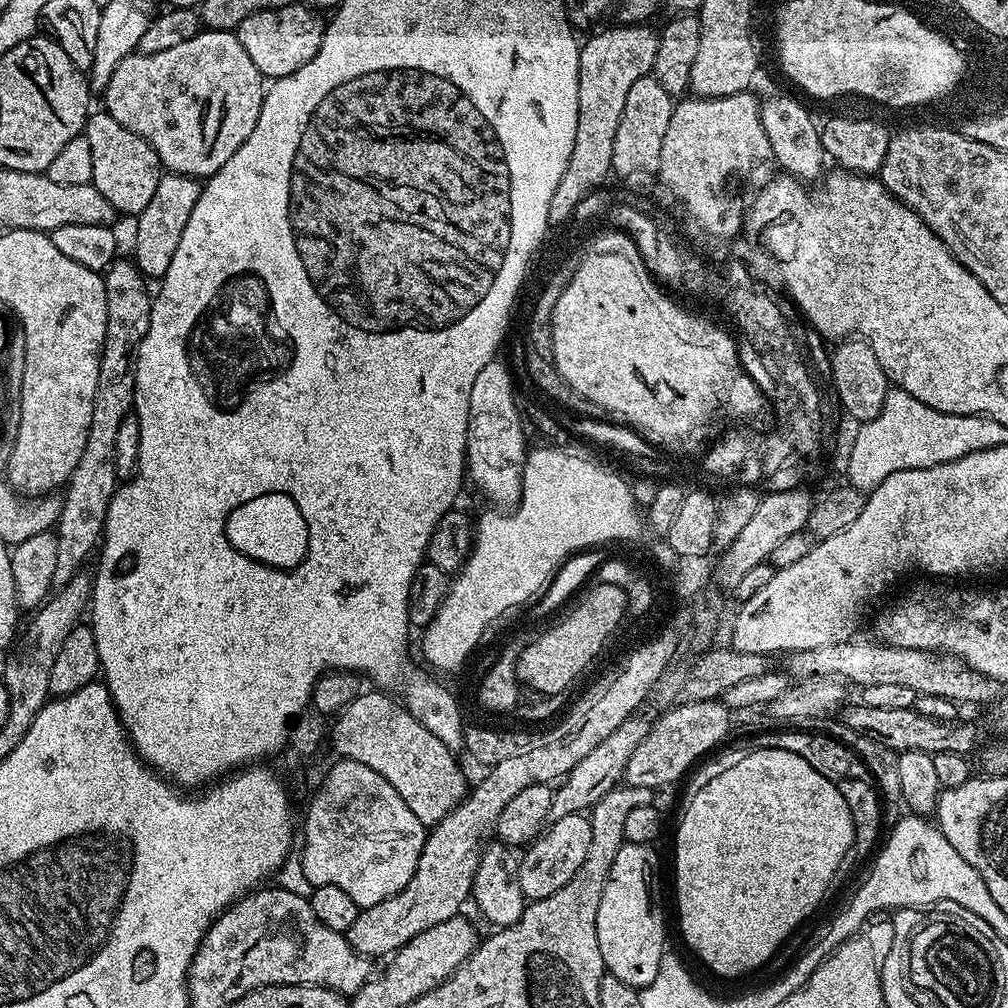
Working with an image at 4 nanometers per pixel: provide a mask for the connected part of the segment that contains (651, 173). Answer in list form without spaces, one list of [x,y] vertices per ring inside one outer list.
[[[650,74],[638,78],[626,94],[626,107],[622,110],[622,122],[618,122],[618,134],[614,134],[614,158],[611,175],[624,180],[628,188],[648,188],[657,183],[662,158],[662,137],[666,126],[670,126],[670,114],[674,107],[674,97],[662,90],[657,80]]]

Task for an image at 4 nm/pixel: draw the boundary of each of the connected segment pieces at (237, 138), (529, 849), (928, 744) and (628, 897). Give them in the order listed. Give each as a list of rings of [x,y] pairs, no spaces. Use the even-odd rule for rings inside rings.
[[[201,30],[194,38],[170,50],[158,50],[158,54],[137,50],[122,58],[103,90],[102,108],[122,122],[126,130],[134,130],[138,138],[146,138],[167,171],[207,178],[222,170],[222,166],[234,158],[234,150],[250,138],[250,130],[254,130],[254,122],[258,122],[262,110],[265,91],[266,78],[258,66],[250,62],[250,54],[242,50],[242,42],[238,42],[235,31]]]
[[[575,812],[566,818],[552,820],[544,831],[523,849],[520,856],[518,882],[522,882],[524,900],[531,902],[550,898],[554,890],[562,890],[566,882],[574,878],[578,866],[586,858],[586,850],[590,850],[590,822],[587,815]]]
[[[859,702],[850,704],[843,709],[845,712],[842,712],[844,724],[850,726],[850,730],[858,730],[858,734],[866,734],[870,738],[882,742],[897,754],[910,750],[922,750],[931,756],[935,756],[937,752],[972,754],[976,748],[976,743],[980,740],[980,732],[974,725],[926,718],[926,714],[918,714],[915,707],[906,710],[881,710],[875,706],[866,706]]]
[[[625,842],[614,858],[614,866],[610,866],[606,890],[602,890],[602,902],[598,902],[598,950],[602,950],[607,975],[637,990],[654,982],[666,951],[664,904],[660,901],[660,880],[656,877],[660,860],[654,849],[652,844]]]

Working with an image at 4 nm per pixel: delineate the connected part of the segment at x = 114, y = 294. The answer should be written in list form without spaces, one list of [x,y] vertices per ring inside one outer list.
[[[117,259],[103,273],[106,286],[106,338],[100,351],[98,366],[98,390],[94,390],[94,414],[90,414],[90,430],[86,438],[86,450],[78,458],[72,477],[62,492],[64,505],[55,533],[58,542],[57,568],[54,570],[54,586],[64,587],[84,566],[90,552],[98,548],[104,535],[104,523],[108,521],[108,507],[115,494],[118,481],[114,470],[114,441],[122,418],[134,408],[134,357],[136,347],[148,333],[153,297],[148,296],[149,281],[140,273],[135,263]]]

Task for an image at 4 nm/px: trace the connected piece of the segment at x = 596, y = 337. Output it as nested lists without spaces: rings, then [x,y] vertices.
[[[628,248],[628,256],[596,256],[596,260],[581,259],[580,268],[573,274],[569,285],[562,290],[562,296],[558,298],[558,304],[553,307],[552,341],[556,344],[554,353],[556,354],[556,360],[560,363],[561,371],[568,376],[568,380],[572,381],[572,384],[576,385],[576,388],[588,393],[588,396],[598,400],[600,404],[624,412],[624,415],[627,415],[629,419],[644,428],[648,436],[651,436],[653,445],[664,450],[669,445],[675,445],[676,449],[699,449],[713,435],[712,427],[715,426],[716,420],[747,421],[750,414],[759,412],[765,407],[766,401],[760,387],[754,382],[751,374],[744,369],[744,363],[740,361],[740,350],[733,333],[731,331],[728,331],[729,333],[723,332],[718,325],[711,324],[706,317],[699,316],[698,313],[691,312],[688,308],[683,308],[678,301],[671,300],[667,295],[671,296],[661,287],[656,277],[648,273],[638,250],[632,252],[632,248]]]

